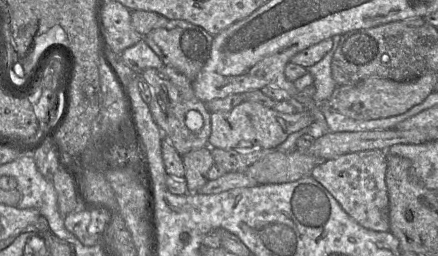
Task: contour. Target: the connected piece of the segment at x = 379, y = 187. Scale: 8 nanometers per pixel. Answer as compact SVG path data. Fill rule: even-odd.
M384 150L346 153L326 160L314 167L311 176L339 203L342 209L362 227L376 231L390 231L389 199L385 182L387 157Z

